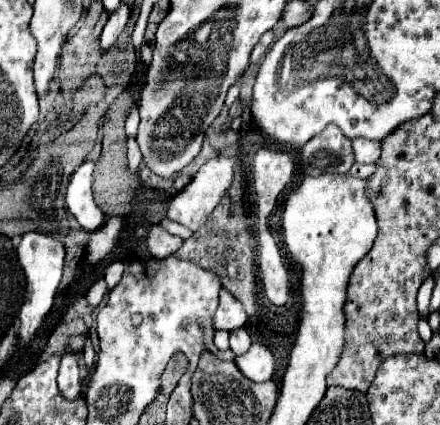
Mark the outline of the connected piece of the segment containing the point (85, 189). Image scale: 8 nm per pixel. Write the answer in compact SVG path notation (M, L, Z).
M84 162L70 176L70 184L66 188L66 206L84 230L92 230L94 226L100 226L104 222L104 214L92 198L92 170L94 162Z

